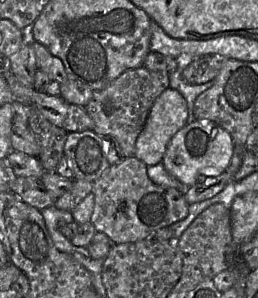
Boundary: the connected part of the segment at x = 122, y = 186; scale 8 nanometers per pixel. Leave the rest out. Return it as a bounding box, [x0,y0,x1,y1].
[91,156,189,245]

